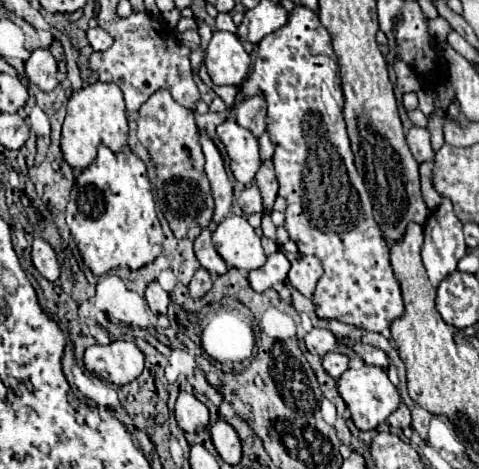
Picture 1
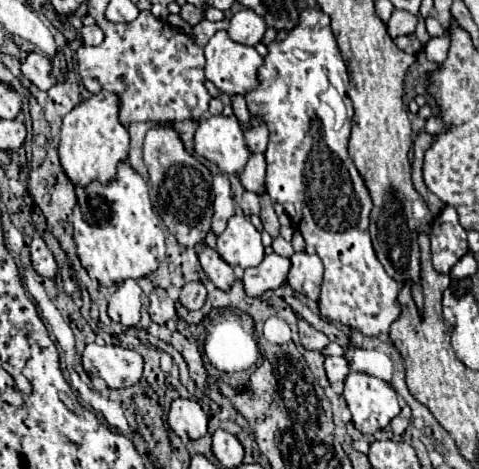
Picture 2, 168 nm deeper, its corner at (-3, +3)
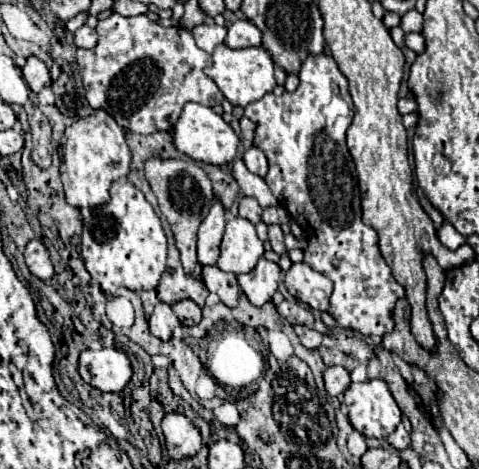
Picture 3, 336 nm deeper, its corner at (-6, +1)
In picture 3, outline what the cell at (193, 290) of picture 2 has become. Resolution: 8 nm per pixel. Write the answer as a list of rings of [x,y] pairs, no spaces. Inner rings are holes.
[[[186,300],[186,302],[176,302],[176,304],[172,306],[172,310],[174,310],[174,314],[178,316],[180,324],[184,324],[184,326],[194,326],[194,324],[198,324],[200,318],[202,318],[202,310],[200,310],[194,302],[190,302],[190,300]]]

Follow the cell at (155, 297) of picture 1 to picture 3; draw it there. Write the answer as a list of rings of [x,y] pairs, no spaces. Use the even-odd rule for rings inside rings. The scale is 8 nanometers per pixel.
[[[160,302],[160,304],[154,308],[154,314],[150,316],[148,324],[150,324],[150,332],[152,332],[156,338],[160,338],[162,342],[168,342],[168,340],[172,338],[172,330],[174,330],[180,322],[178,322],[178,318],[174,318],[172,308]]]

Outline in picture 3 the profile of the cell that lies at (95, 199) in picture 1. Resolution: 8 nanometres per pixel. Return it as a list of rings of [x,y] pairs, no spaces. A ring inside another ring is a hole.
[[[126,178],[118,180],[110,188],[110,202],[84,212],[82,232],[82,258],[92,280],[96,280],[104,294],[114,294],[118,288],[134,292],[152,290],[158,286],[160,276],[166,270],[166,234],[160,218]]]

